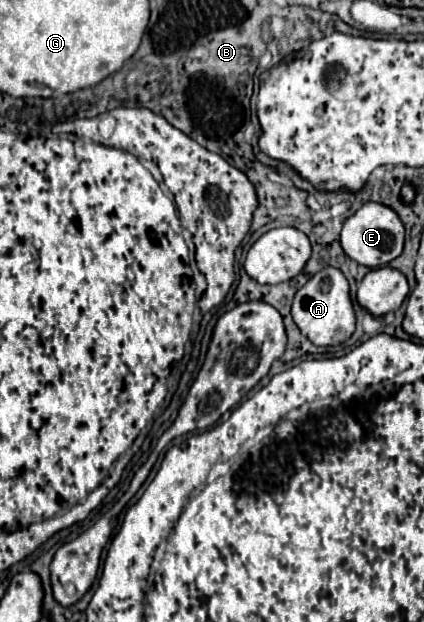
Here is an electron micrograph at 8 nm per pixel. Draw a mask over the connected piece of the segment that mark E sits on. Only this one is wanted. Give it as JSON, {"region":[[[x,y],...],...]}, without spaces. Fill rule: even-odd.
{"region":[[[365,203],[355,215],[351,215],[343,223],[341,231],[341,247],[343,251],[357,261],[359,265],[365,265],[369,269],[375,269],[379,265],[387,265],[389,261],[397,259],[403,253],[403,241],[405,241],[405,227],[397,213],[381,203]]]}

